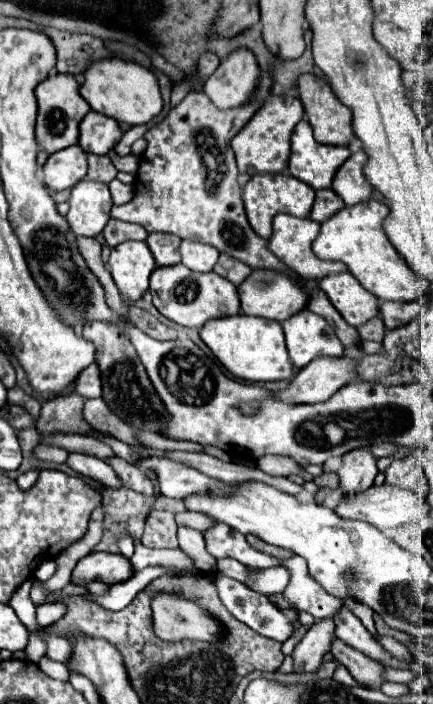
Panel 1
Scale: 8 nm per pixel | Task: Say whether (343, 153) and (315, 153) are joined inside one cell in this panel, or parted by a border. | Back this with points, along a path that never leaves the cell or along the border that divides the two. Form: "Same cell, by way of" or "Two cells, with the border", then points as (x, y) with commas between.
Same cell, by way of (324, 167)

